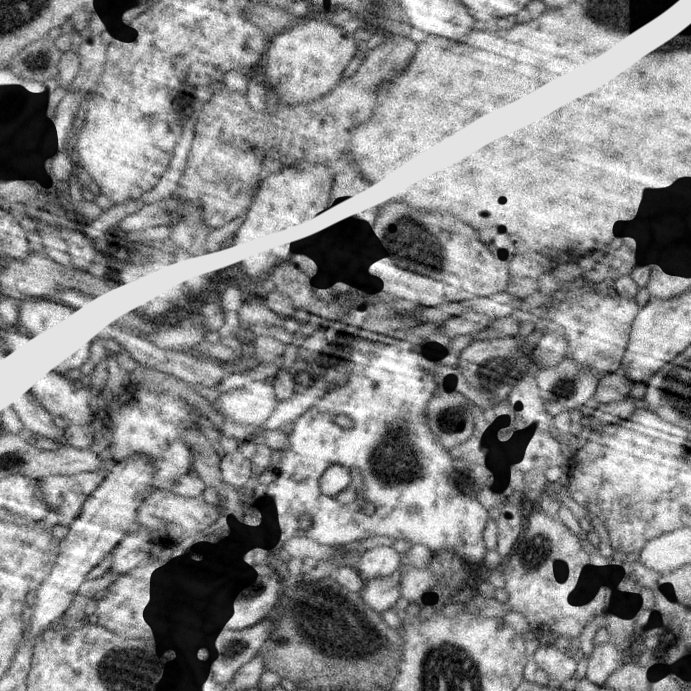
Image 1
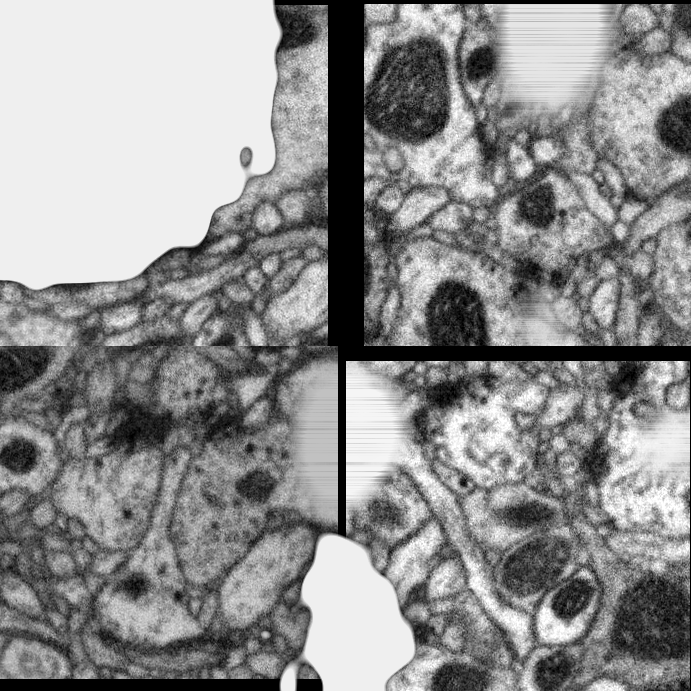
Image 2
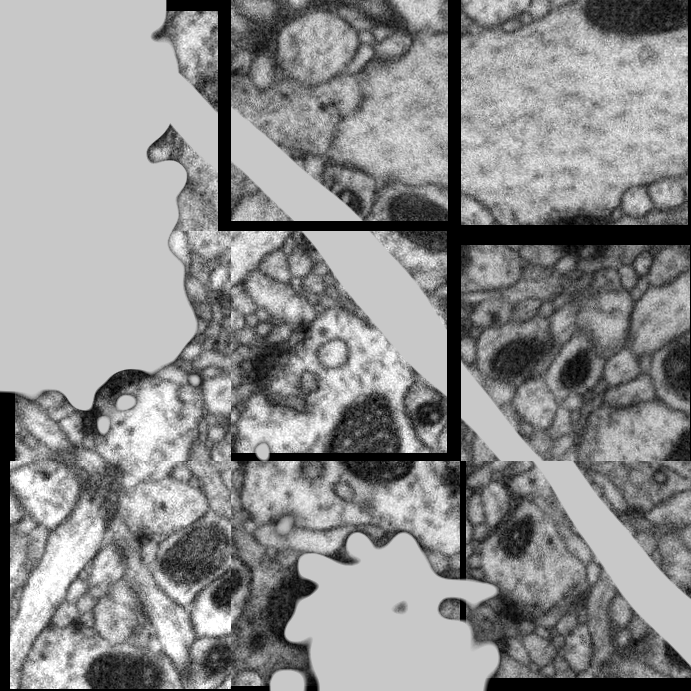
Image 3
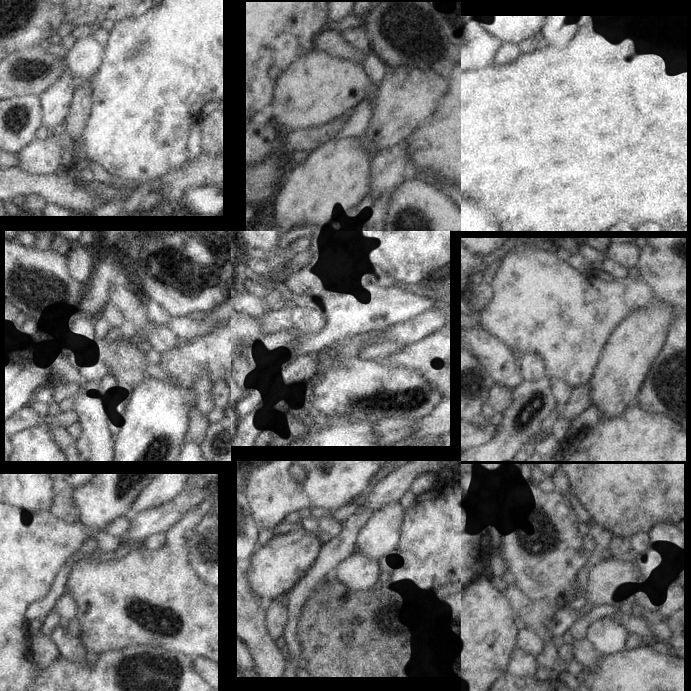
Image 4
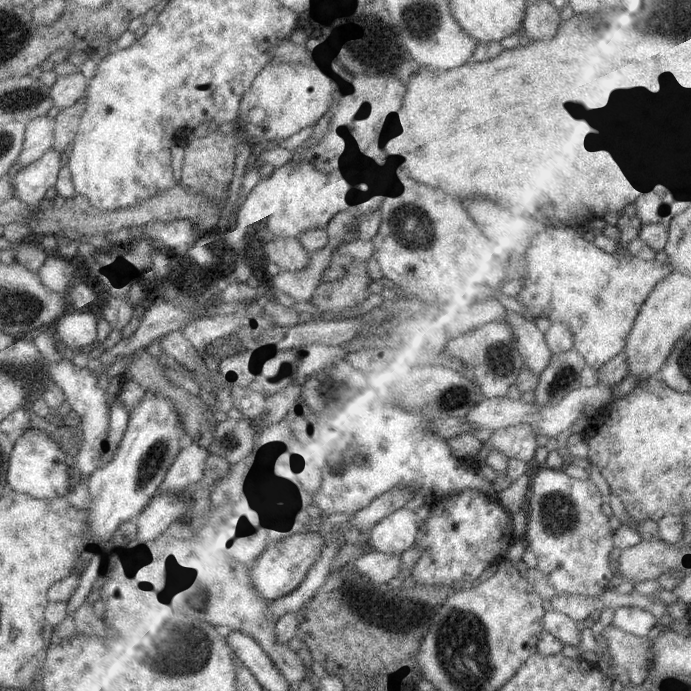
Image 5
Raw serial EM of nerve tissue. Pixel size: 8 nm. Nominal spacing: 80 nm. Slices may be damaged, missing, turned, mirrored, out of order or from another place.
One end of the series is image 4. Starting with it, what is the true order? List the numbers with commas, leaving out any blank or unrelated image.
4, 5, 1, 3, 2

